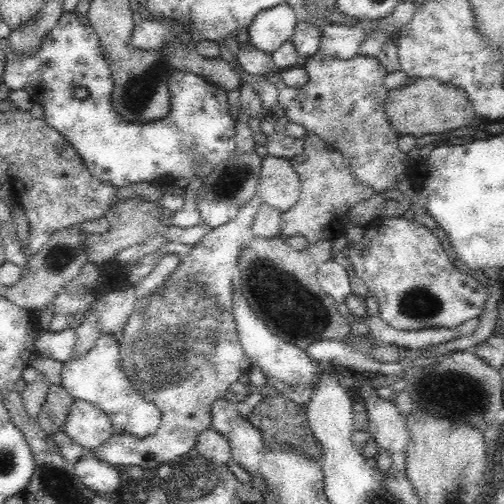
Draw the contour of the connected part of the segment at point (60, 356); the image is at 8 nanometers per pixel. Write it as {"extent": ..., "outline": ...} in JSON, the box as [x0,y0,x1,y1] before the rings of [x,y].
{"extent":[34,327,76,363],"outline":[[[68,327],[62,331],[38,331],[34,336],[35,354],[65,363],[76,342],[76,331]]]}

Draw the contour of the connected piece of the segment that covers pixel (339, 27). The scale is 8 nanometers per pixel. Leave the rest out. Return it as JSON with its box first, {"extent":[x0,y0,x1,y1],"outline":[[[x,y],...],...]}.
{"extent":[318,23,366,60],"outline":[[[324,23],[318,55],[326,58],[348,60],[358,54],[358,49],[366,39],[362,25]]]}

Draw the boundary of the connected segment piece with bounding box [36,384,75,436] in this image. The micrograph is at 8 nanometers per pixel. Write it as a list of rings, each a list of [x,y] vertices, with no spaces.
[[[50,384],[46,400],[36,418],[39,427],[43,428],[48,436],[53,436],[56,430],[62,429],[74,400],[60,384]]]

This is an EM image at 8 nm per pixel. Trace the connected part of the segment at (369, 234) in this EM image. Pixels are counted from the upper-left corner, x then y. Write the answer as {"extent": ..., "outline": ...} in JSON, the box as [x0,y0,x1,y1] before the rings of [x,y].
{"extent":[344,216,487,330],"outline":[[[376,216],[365,226],[364,237],[358,243],[348,244],[344,250],[354,268],[354,273],[368,287],[369,295],[378,298],[382,321],[398,330],[424,327],[456,328],[481,315],[487,300],[486,287],[473,275],[456,268],[456,262],[446,254],[440,240],[426,226],[403,216]]]}

